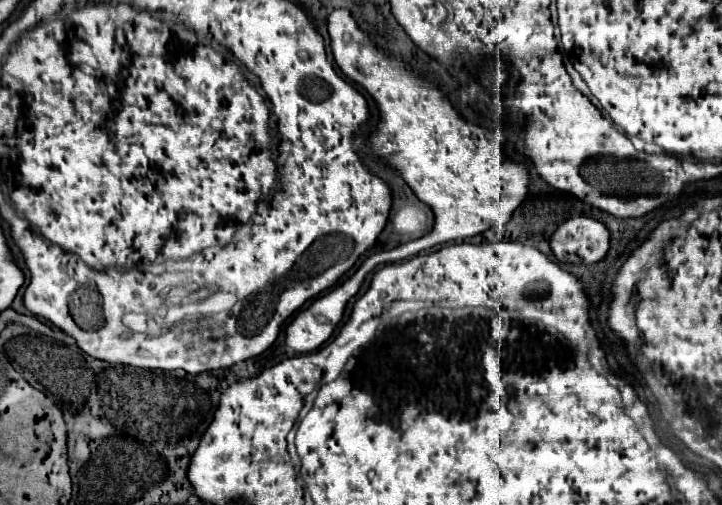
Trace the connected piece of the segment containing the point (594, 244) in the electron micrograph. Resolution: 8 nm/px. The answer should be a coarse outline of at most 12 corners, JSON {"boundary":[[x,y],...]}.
{"boundary":[[573,217],[553,233],[551,249],[565,265],[597,263],[609,231]]}

